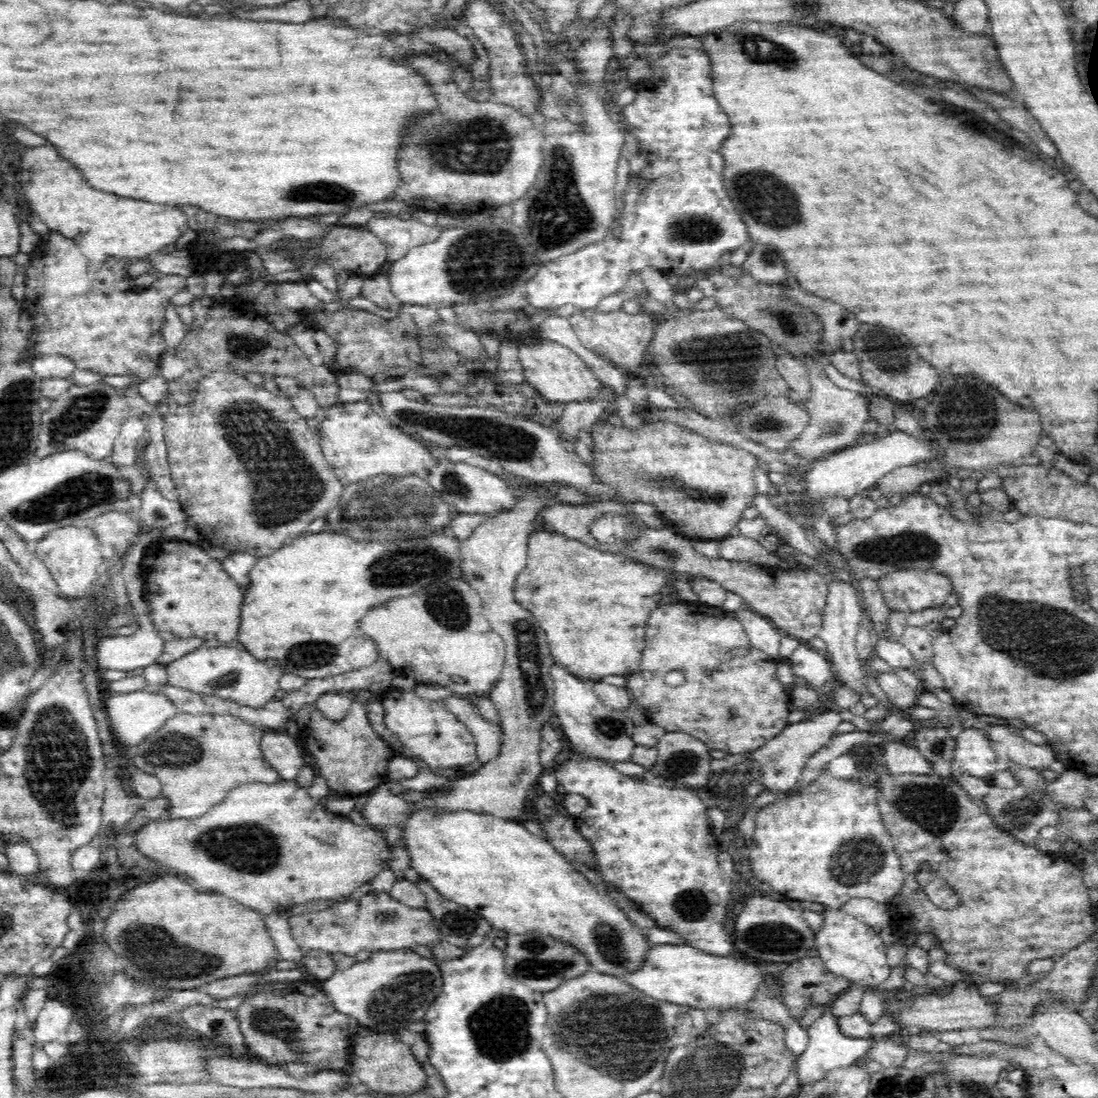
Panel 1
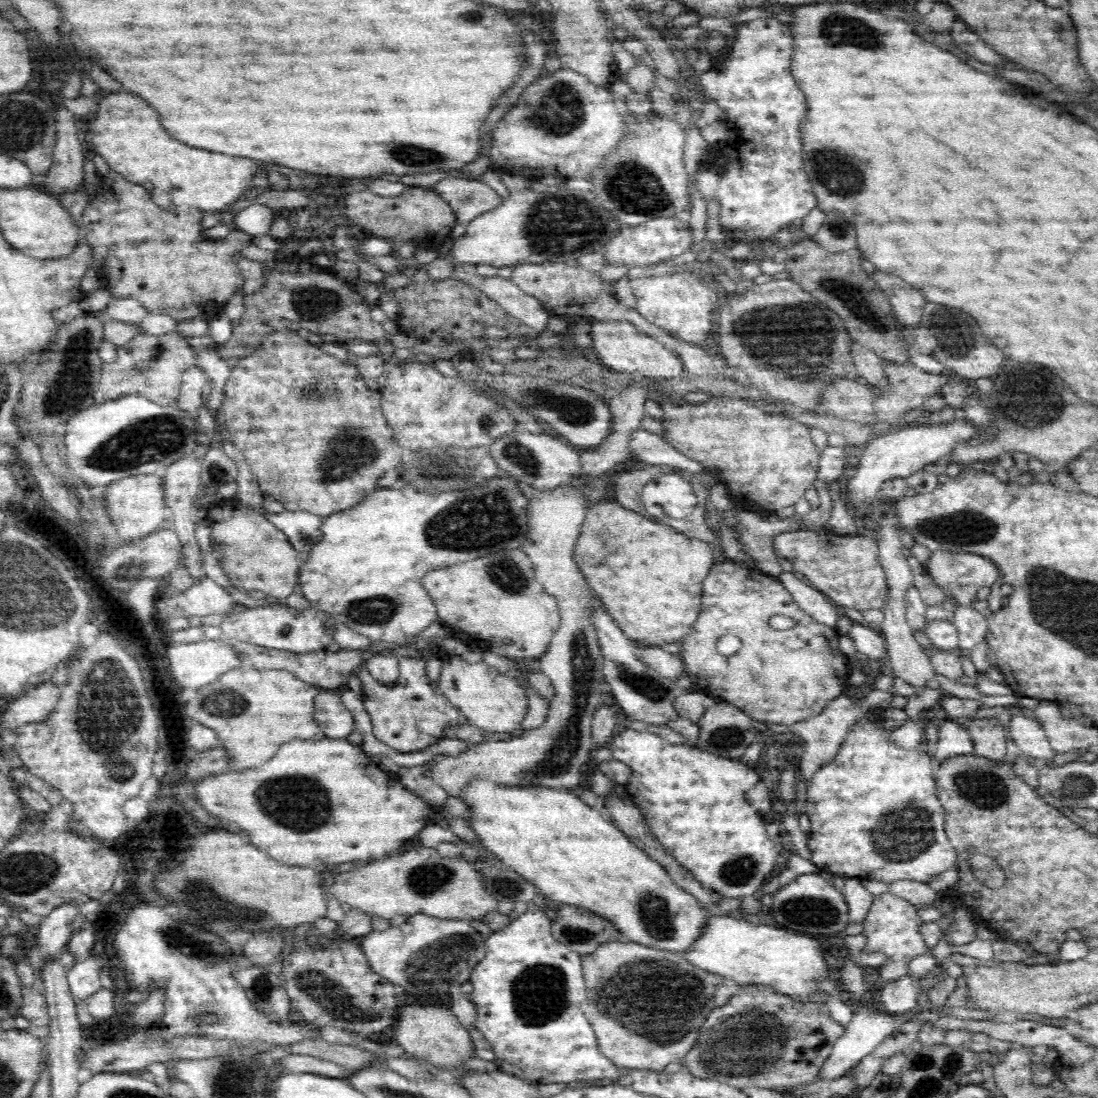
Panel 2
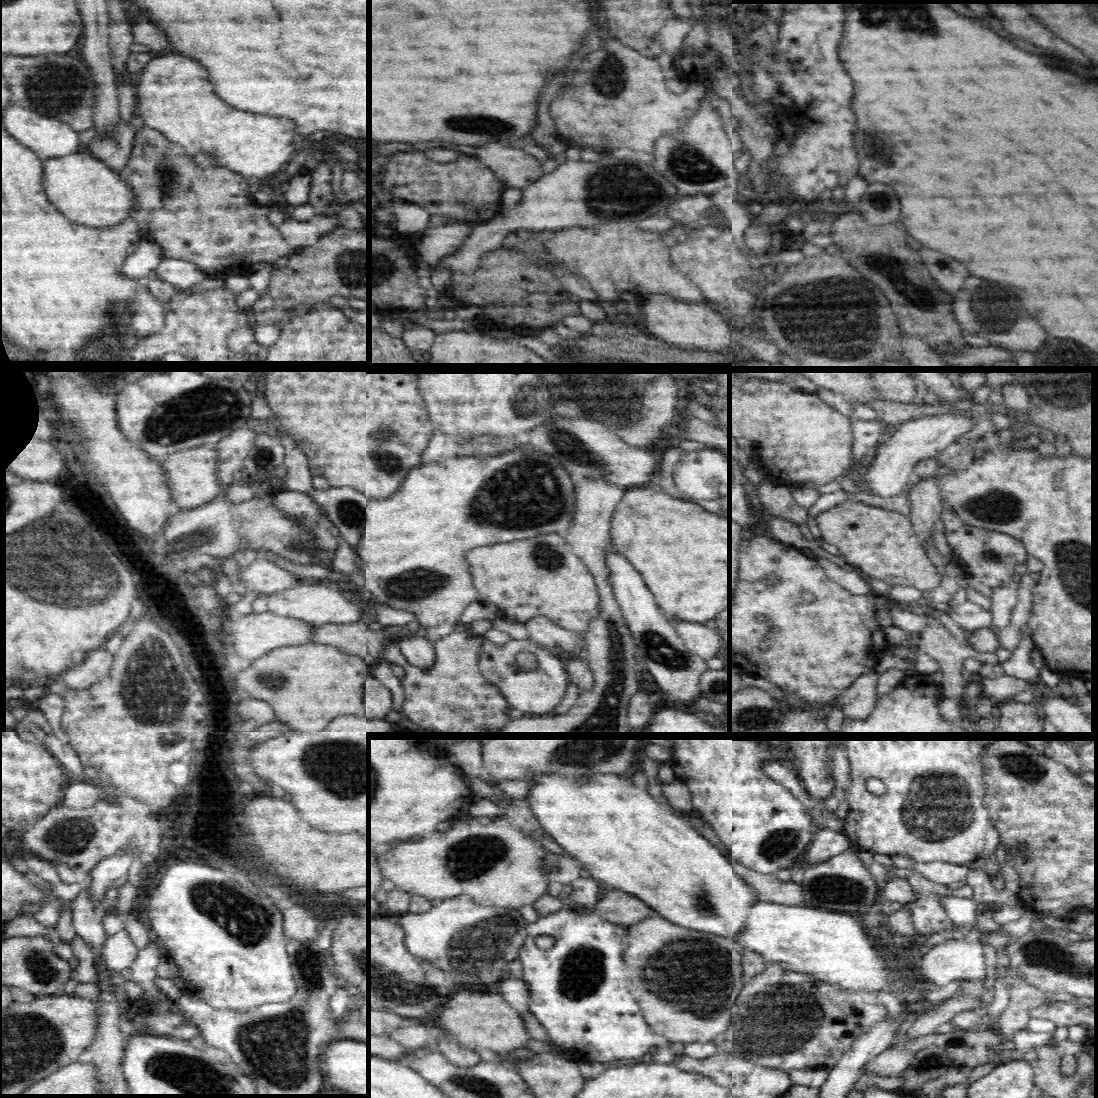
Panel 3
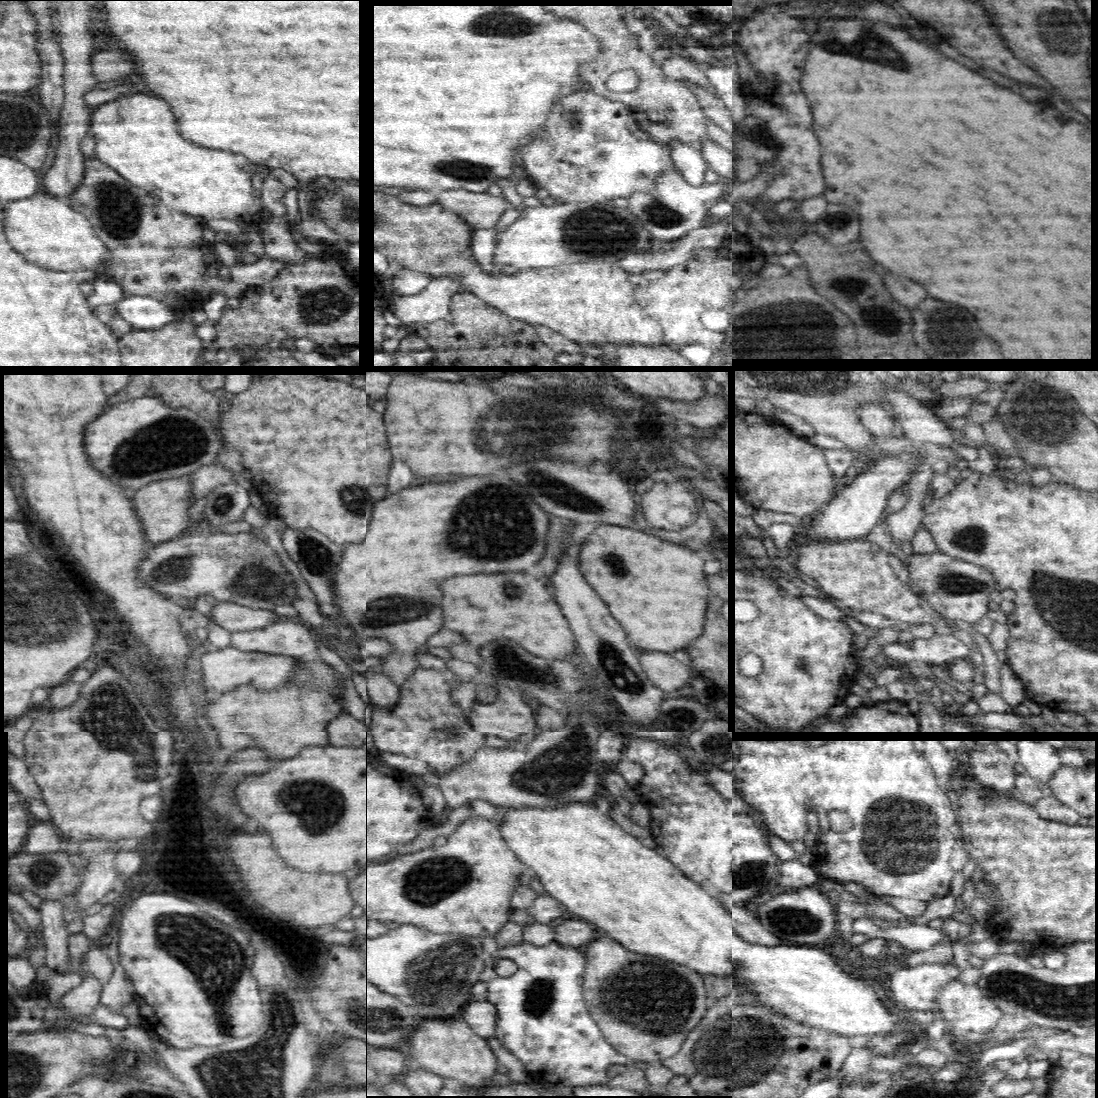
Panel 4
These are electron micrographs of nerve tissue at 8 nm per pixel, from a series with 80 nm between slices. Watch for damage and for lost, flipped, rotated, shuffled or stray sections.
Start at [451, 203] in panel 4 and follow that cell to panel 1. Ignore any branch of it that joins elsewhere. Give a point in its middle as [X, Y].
[399, 235]

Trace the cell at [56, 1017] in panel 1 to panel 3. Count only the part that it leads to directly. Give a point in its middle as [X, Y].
[120, 953]

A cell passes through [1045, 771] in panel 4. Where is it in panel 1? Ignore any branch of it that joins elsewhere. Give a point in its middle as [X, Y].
[974, 753]

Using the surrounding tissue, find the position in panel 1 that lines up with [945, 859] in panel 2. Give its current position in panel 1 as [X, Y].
[901, 883]

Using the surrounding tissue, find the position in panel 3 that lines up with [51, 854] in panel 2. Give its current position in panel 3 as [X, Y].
[90, 818]

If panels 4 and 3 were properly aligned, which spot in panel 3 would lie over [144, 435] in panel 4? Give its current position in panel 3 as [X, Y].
[185, 399]

